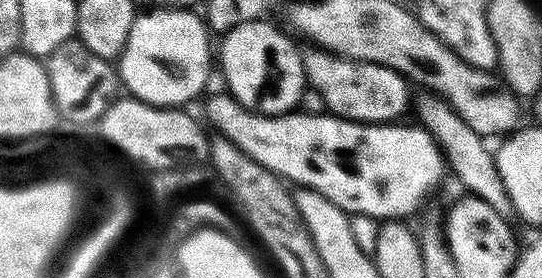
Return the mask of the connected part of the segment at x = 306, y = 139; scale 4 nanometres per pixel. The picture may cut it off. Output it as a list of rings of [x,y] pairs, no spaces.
[[[228,92],[214,94],[206,102],[206,118],[221,137],[232,140],[240,152],[247,154],[265,170],[271,170],[295,187],[306,187],[320,193],[350,216],[363,214],[375,220],[402,220],[410,214],[434,189],[442,178],[444,155],[428,131],[421,125],[367,124],[350,122],[329,112],[321,114],[255,114],[243,108]]]

